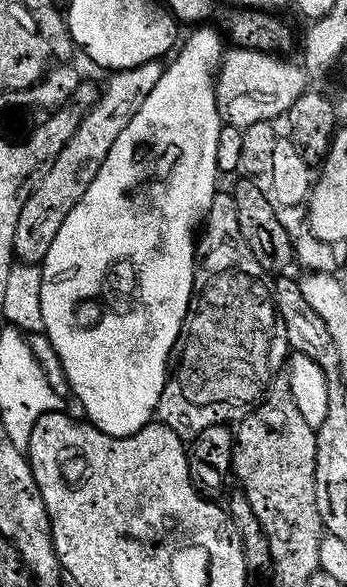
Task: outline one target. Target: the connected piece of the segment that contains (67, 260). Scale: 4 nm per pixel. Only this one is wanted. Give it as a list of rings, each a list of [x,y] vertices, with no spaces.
[[[197,28],[193,35],[189,38],[189,46],[182,45],[180,47],[181,54],[174,53],[172,55],[173,63],[166,65],[161,71],[159,80],[151,88],[151,92],[147,92],[147,96],[143,100],[143,104],[135,112],[135,116],[131,116],[131,120],[127,124],[127,128],[123,128],[123,132],[119,132],[119,140],[115,140],[115,144],[111,144],[111,152],[107,152],[107,160],[103,160],[103,168],[99,168],[99,176],[95,176],[95,180],[91,180],[91,184],[87,188],[87,192],[83,192],[83,196],[79,196],[79,204],[75,204],[75,208],[71,208],[71,212],[67,212],[67,220],[63,220],[63,224],[59,224],[59,232],[55,232],[55,240],[51,240],[51,248],[47,248],[47,256],[39,263],[41,268],[41,287],[39,288],[39,304],[43,308],[43,324],[45,325],[43,333],[51,340],[51,344],[55,348],[55,352],[59,354],[59,364],[63,364],[63,372],[67,372],[67,380],[72,397],[81,401],[81,406],[85,409],[84,417],[92,422],[94,426],[99,427],[105,434],[111,436],[127,436],[134,434],[139,428],[143,428],[154,417],[157,401],[165,387],[165,376],[169,369],[169,353],[173,350],[173,345],[177,343],[177,339],[181,337],[181,325],[185,319],[185,313],[189,307],[189,297],[193,294],[193,263],[195,261],[195,231],[202,225],[206,212],[213,199],[213,195],[218,193],[217,176],[219,177],[219,169],[216,162],[216,148],[219,145],[219,134],[222,128],[221,113],[217,111],[217,87],[215,79],[217,76],[217,67],[221,64],[222,47],[209,46],[209,34],[205,28]]]

